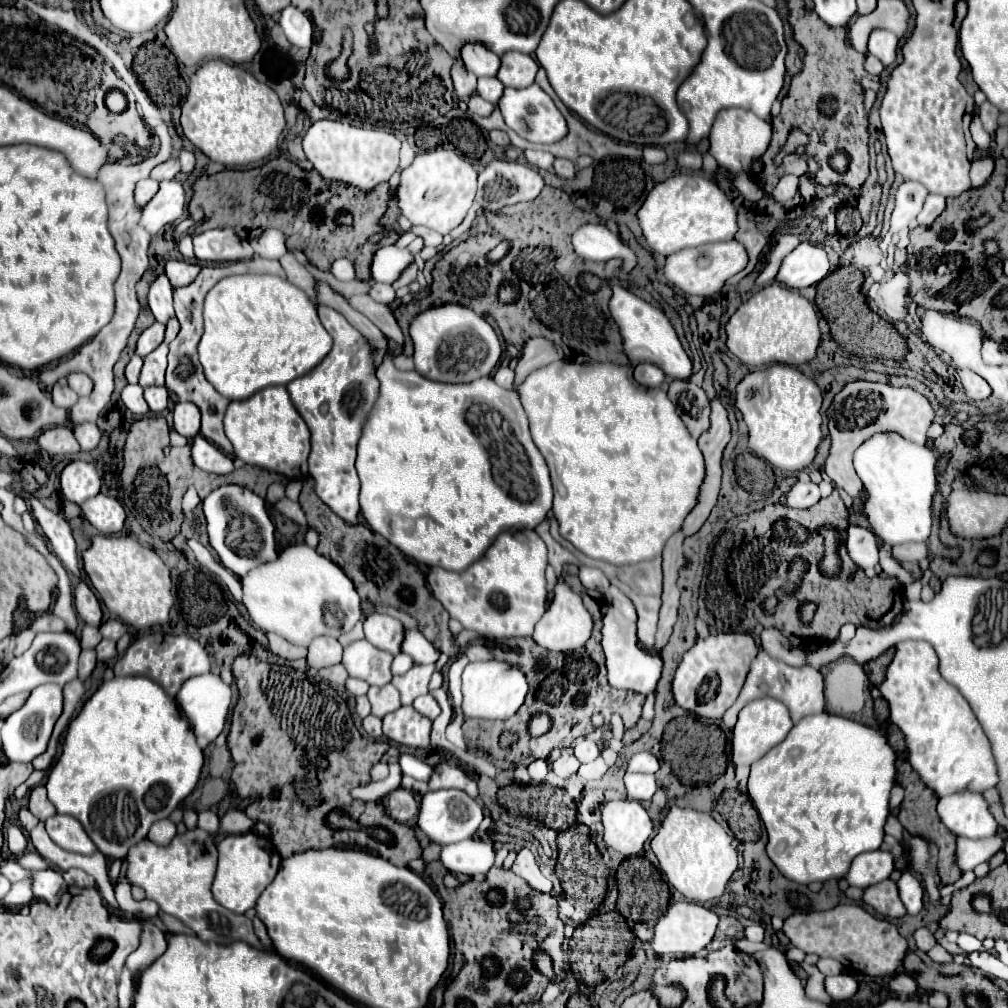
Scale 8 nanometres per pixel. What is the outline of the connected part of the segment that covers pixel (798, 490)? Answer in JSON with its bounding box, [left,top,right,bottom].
[787,482,821,508]

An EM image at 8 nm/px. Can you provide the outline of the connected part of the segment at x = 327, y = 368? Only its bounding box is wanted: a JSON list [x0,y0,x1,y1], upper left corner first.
[287,306,379,524]

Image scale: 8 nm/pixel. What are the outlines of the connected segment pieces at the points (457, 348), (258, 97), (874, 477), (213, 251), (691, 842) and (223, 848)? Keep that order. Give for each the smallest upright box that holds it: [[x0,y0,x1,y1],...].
[[409,304,501,384],[181,60,285,168],[853,434,937,544],[193,228,253,262],[651,806,737,904],[213,832,281,914]]

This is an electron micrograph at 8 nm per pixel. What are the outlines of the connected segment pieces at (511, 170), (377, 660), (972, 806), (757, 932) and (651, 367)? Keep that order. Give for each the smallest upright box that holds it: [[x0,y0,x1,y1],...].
[[479,160,543,210],[343,640,393,686],[937,792,997,838],[744,922,765,942],[635,364,665,388]]

